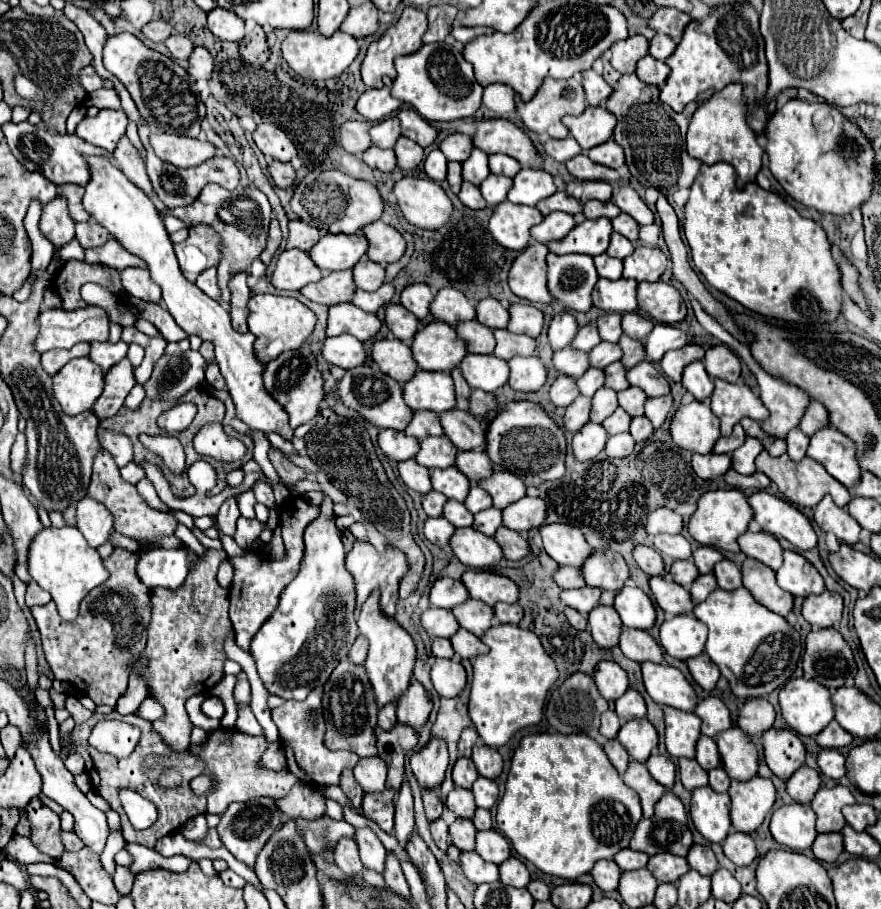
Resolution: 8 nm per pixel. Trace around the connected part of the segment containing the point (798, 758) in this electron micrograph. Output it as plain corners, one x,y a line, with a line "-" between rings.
770,728
762,734
762,746
768,768
780,780
788,780
804,764
806,748
792,730

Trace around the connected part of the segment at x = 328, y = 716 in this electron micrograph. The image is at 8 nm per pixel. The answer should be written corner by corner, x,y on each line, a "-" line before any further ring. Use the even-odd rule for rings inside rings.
346,658
340,660
328,682
324,684
324,696
322,696
322,708
324,708
324,720
326,720
326,734
324,744
330,750
352,750
360,758
372,758
376,756
376,700
372,686
368,682
368,676
362,666
350,664

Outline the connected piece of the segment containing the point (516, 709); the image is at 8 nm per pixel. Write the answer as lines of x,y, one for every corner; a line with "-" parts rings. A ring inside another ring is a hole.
498,624
488,628
480,640
490,646
490,652
476,656
472,662
474,676
468,712
482,742
498,748
504,746
514,732
542,720
544,700
558,678
558,670
554,660
544,652
536,634
530,630

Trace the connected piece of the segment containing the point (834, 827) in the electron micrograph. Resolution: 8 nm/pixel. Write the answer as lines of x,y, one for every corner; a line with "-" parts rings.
844,786
820,788
812,800
812,810
816,812
816,830
818,832
840,832
844,828
842,806
854,804
854,796

